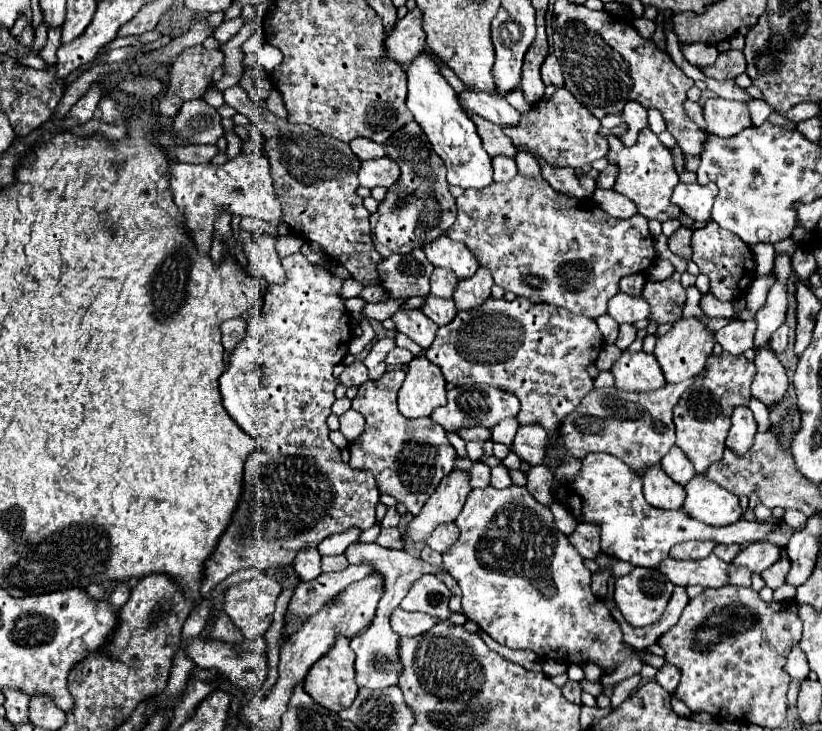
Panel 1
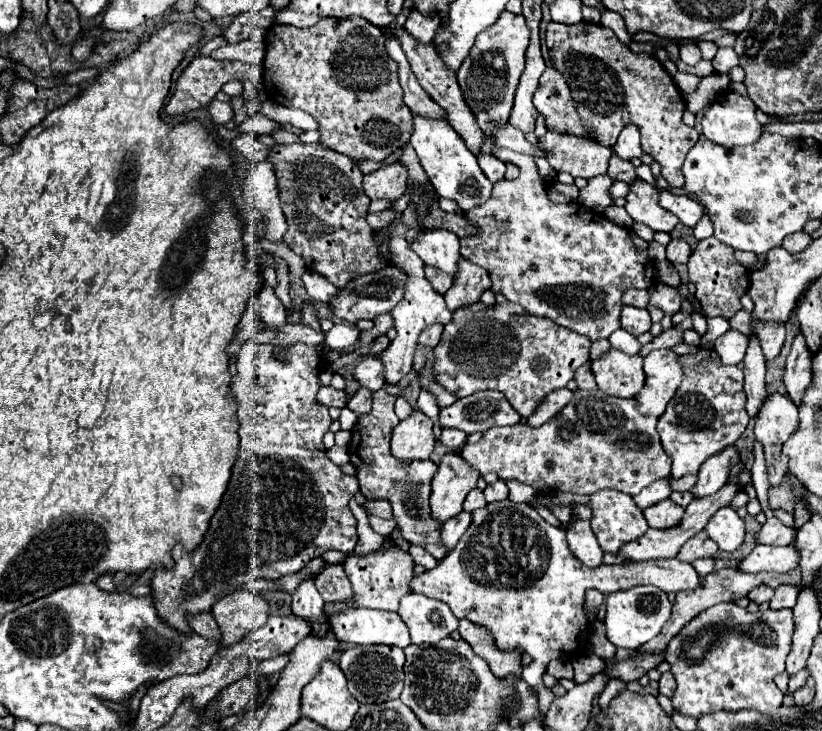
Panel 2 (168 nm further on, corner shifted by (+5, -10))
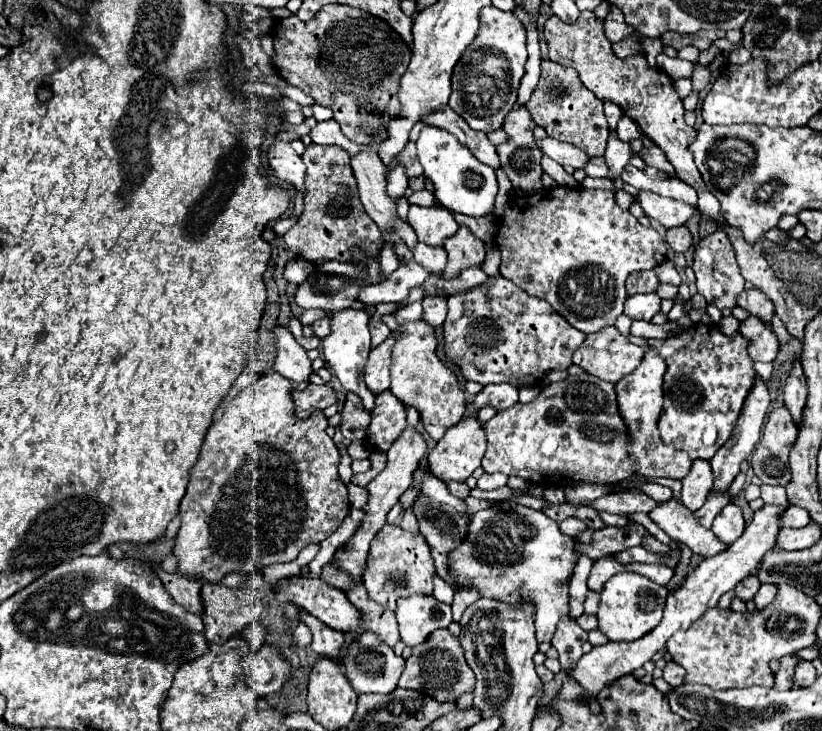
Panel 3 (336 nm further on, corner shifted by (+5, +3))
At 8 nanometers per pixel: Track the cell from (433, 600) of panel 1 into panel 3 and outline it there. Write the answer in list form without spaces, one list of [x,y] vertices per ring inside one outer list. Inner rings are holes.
[[[410,595],[408,599],[400,599],[396,619],[400,625],[400,639],[408,647],[414,647],[432,631],[452,623],[452,607],[438,601],[434,595]]]

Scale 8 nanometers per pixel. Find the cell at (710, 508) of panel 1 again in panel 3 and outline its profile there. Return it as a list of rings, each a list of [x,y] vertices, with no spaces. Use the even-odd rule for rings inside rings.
[[[728,503],[714,519],[712,531],[718,539],[722,539],[724,543],[734,543],[742,533],[744,533],[744,517],[742,517],[742,509],[736,503]]]

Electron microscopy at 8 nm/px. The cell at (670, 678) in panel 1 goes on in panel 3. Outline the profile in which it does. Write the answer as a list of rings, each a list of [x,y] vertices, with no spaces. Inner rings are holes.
[[[668,661],[666,663],[666,667],[664,667],[664,681],[666,683],[670,683],[672,687],[678,687],[678,685],[682,685],[682,681],[684,681],[684,669],[678,665],[678,663],[674,663],[674,661]]]

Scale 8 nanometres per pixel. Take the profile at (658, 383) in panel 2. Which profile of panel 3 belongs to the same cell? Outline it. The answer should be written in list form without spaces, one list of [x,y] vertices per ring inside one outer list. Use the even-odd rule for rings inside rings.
[[[650,347],[646,351],[642,363],[636,367],[636,371],[632,371],[624,379],[620,379],[620,383],[616,385],[616,395],[618,395],[620,415],[628,423],[628,429],[632,435],[630,455],[636,459],[636,465],[638,465],[636,473],[648,475],[648,477],[684,479],[690,471],[692,461],[688,459],[688,455],[676,451],[674,447],[666,447],[664,443],[660,443],[660,437],[656,435],[656,421],[662,411],[662,395],[664,395],[662,383],[664,383],[666,369],[668,369],[668,365],[664,363],[664,359],[660,359],[660,355],[656,355],[656,351]]]

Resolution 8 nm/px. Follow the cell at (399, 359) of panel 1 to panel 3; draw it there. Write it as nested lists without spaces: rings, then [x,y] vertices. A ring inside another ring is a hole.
[[[356,309],[338,311],[336,315],[330,317],[330,327],[332,327],[330,335],[322,339],[322,353],[326,365],[348,391],[360,395],[366,411],[372,411],[374,407],[374,395],[372,391],[368,391],[368,387],[364,387],[364,363],[368,361],[368,353],[370,353],[369,319],[364,311],[356,311]]]

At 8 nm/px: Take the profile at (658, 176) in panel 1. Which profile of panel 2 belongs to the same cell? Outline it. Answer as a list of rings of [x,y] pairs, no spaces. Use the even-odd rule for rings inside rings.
[[[636,180],[630,186],[630,194],[626,196],[626,212],[654,232],[672,232],[680,222],[674,214],[666,212],[658,206],[658,188],[646,184],[644,180]]]

